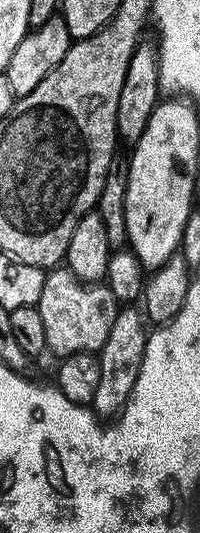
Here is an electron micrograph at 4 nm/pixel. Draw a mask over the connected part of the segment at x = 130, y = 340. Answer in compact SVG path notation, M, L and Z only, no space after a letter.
M128 304L117 309L114 324L110 324L110 336L106 336L106 344L102 344L98 352L102 372L98 388L94 391L94 400L90 404L101 419L108 420L119 414L130 400L130 392L134 392L134 384L138 384L138 372L142 372L149 333L145 315L135 305Z

